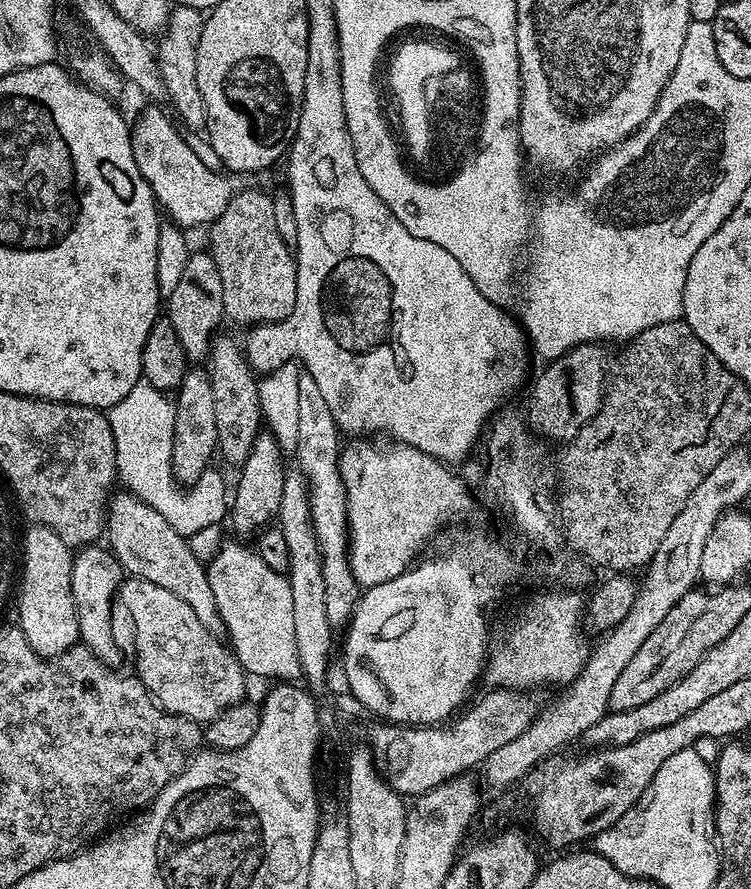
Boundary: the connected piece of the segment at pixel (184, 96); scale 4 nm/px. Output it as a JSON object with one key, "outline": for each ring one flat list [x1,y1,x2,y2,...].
{"outline":[[177,3,159,37,160,45,157,43,154,48,162,82,166,82,167,101,172,102,178,120,180,115,179,123,189,133,203,133,208,126,206,102,202,102,202,90,198,90,198,38,202,38,204,18,201,9]]}

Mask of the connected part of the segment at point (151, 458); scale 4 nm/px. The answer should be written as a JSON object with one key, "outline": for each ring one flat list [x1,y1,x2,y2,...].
{"outline":[[141,382,122,398,106,415,114,430,116,442,116,475,119,483,126,486,146,506,154,506,178,535,185,538,198,533,206,526,220,524,230,512,230,488,213,470,205,470,198,482,183,488,172,474,172,451,174,450,175,403,154,385]]}

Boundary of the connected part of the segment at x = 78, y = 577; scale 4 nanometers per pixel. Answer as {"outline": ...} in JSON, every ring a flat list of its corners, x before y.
{"outline":[[85,546,72,558,72,593,74,606,78,614,80,640,84,647,105,660,107,664,119,665,120,648,116,645,116,632,112,629,112,600,117,599,122,583,120,561,113,554,111,547]]}

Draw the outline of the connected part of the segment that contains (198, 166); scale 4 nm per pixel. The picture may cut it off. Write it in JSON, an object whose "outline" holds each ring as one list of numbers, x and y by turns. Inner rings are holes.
{"outline":[[152,102,147,106,149,108,142,109,136,121,131,121,130,131,134,162,138,162,138,170,156,196,157,205,163,209,172,224,179,225,184,230,196,228,199,224,212,225,236,193,241,191,241,177,204,166,201,159,190,150,173,117,168,117,160,109,159,103]]}

